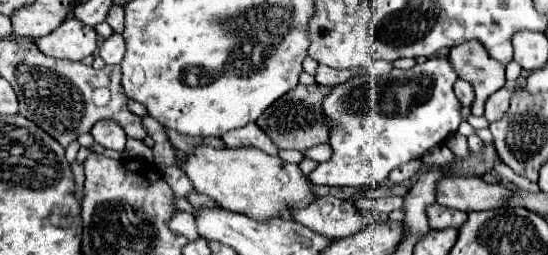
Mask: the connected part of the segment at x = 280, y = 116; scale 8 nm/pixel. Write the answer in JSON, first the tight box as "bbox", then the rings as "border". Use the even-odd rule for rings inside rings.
{"bbox":[257,84,329,152],"border":[[[299,84],[279,100],[275,100],[259,118],[257,126],[279,146],[279,148],[291,148],[305,152],[317,144],[329,142],[329,122],[321,110],[321,98],[329,94],[329,86],[303,86]]]}

